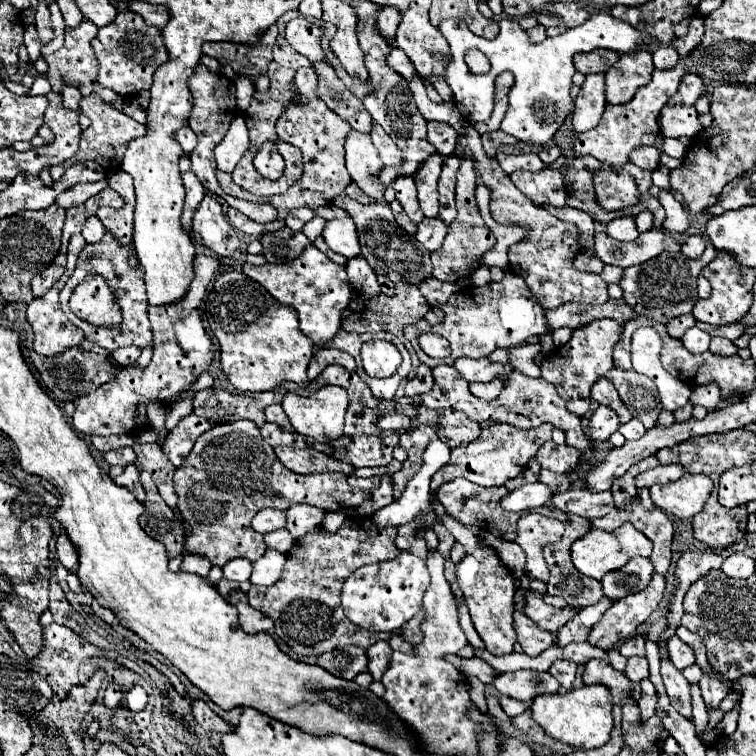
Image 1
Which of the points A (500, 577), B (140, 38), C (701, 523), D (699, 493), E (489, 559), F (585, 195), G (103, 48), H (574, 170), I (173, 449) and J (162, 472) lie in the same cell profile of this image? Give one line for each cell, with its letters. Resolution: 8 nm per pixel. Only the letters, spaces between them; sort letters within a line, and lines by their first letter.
A E
B G
C
D
F H
I
J

